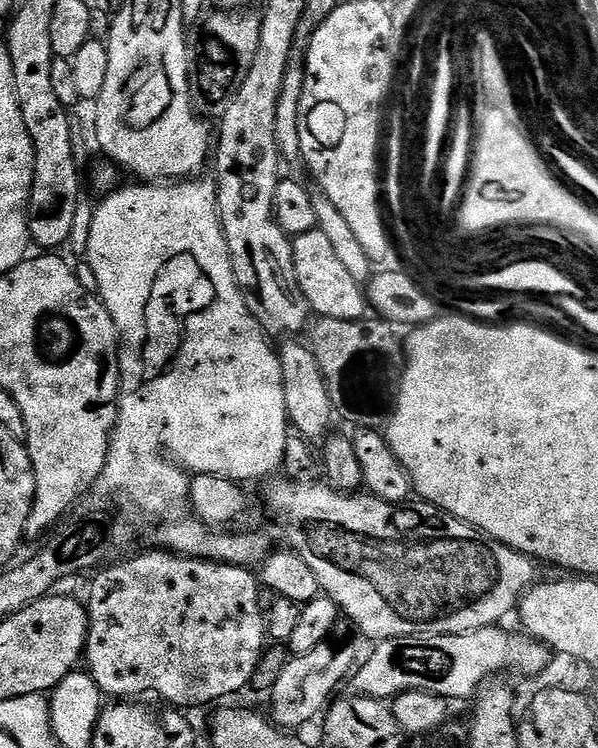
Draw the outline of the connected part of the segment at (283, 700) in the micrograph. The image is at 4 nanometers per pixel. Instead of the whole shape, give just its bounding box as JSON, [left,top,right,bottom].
[271,642,354,730]

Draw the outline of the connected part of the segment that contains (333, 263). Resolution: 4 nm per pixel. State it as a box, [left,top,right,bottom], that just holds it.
[292,230,370,320]

